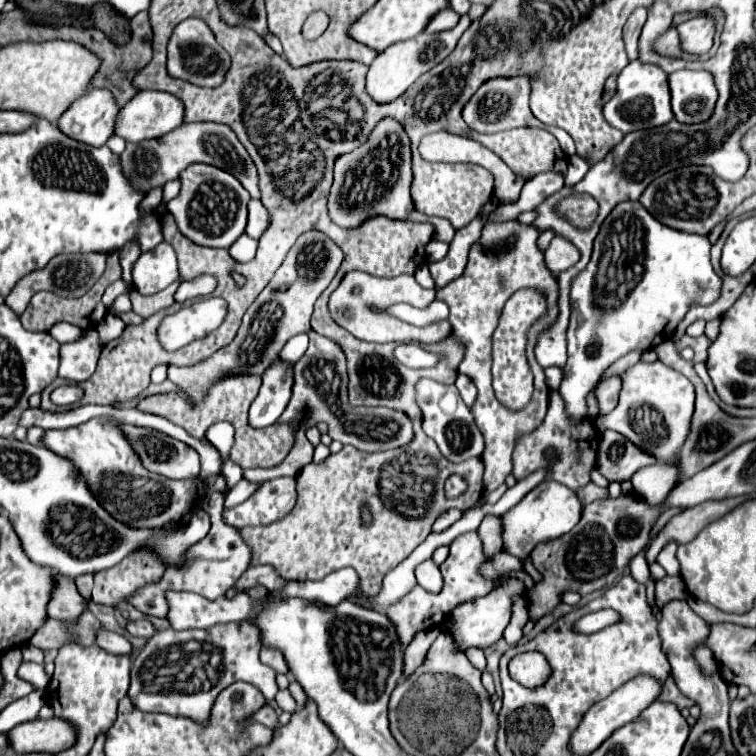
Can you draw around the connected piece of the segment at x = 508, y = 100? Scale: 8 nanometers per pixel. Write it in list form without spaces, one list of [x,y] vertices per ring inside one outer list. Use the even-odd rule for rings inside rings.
[[[511,77],[511,79],[491,79],[491,85],[487,85],[487,93],[475,93],[471,101],[463,109],[463,119],[467,125],[479,133],[499,133],[507,129],[517,127],[539,127],[549,133],[553,133],[561,145],[561,149],[571,157],[575,155],[575,143],[571,135],[559,127],[551,127],[541,123],[529,109],[529,95],[531,95],[531,79],[525,77]]]

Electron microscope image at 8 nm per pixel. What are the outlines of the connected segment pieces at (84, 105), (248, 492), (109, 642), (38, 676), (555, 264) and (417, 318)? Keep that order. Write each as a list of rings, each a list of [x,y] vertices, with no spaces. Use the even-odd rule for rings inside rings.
[[[91,89],[67,107],[59,117],[57,127],[67,137],[87,143],[91,147],[101,147],[113,135],[113,123],[119,107],[113,101],[111,91]]]
[[[241,479],[225,497],[225,507],[235,507],[239,503],[243,503],[245,499],[249,499],[255,491],[259,489],[259,483],[251,483],[247,479]]]
[[[107,629],[99,631],[97,645],[103,647],[105,651],[109,651],[109,653],[115,653],[115,655],[131,655],[131,651],[133,651],[133,645],[123,635],[111,633]]]
[[[21,663],[21,667],[19,667],[19,677],[21,679],[25,679],[25,681],[29,681],[29,683],[33,683],[37,689],[45,689],[47,687],[47,683],[49,683],[49,677],[47,677],[47,673],[43,671],[43,665],[39,665],[39,663]]]
[[[553,237],[551,245],[547,247],[545,251],[545,263],[547,263],[547,269],[557,275],[569,267],[573,267],[575,263],[579,261],[579,251],[567,241],[567,239],[561,239],[561,237]]]
[[[433,301],[429,307],[425,309],[415,309],[415,307],[409,307],[409,305],[401,305],[399,307],[399,313],[397,313],[401,319],[413,323],[413,325],[431,325],[431,323],[439,323],[439,321],[445,321],[447,315],[449,315],[449,307],[443,303],[443,301]]]

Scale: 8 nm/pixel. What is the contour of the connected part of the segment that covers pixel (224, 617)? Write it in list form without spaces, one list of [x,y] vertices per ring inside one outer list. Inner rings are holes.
[[[167,593],[167,601],[171,605],[169,609],[169,623],[173,629],[181,631],[181,629],[207,629],[211,625],[217,625],[217,623],[231,623],[231,621],[243,621],[247,619],[247,615],[251,615],[251,607],[255,607],[255,603],[261,603],[261,599],[253,599],[249,597],[247,593],[237,593],[233,599],[215,599],[215,601],[209,601],[209,599],[203,599],[201,595],[195,595],[195,593]]]

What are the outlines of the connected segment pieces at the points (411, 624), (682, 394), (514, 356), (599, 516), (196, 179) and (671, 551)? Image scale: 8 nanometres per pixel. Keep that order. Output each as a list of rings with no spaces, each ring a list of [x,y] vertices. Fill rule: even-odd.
[[[477,531],[463,533],[451,541],[449,557],[439,565],[439,571],[443,575],[443,589],[439,593],[429,593],[421,585],[415,585],[405,597],[401,597],[397,603],[387,607],[385,615],[391,619],[391,623],[395,623],[395,631],[399,635],[399,641],[403,643],[403,649],[411,643],[411,637],[415,637],[419,631],[441,627],[443,625],[441,621],[447,619],[447,615],[453,611],[453,607],[457,607],[459,603],[469,601],[473,597],[487,595],[491,589],[495,589],[499,585],[497,579],[487,579],[481,575],[481,565],[485,561],[487,559],[483,555],[483,543],[481,543]]]
[[[655,361],[629,367],[621,373],[621,383],[623,389],[619,393],[617,407],[593,421],[597,431],[613,429],[631,439],[635,445],[643,447],[643,451],[655,455],[659,461],[673,463],[689,435],[689,423],[693,415],[695,389],[691,387],[689,379],[661,361]]]
[[[523,289],[517,291],[503,309],[503,315],[499,319],[499,325],[493,333],[493,389],[497,399],[507,405],[509,409],[521,409],[529,403],[531,391],[533,391],[533,375],[529,371],[527,359],[525,359],[525,343],[527,343],[527,329],[533,325],[537,317],[545,313],[545,297],[539,295],[539,291]]]
[[[623,493],[617,499],[597,499],[585,505],[581,521],[559,539],[551,543],[539,543],[533,551],[533,565],[543,573],[543,581],[529,591],[529,615],[541,619],[555,609],[563,591],[577,591],[579,595],[593,593],[609,587],[617,575],[629,565],[629,561],[641,553],[649,541],[649,533],[663,513],[663,503],[649,505],[643,497]]]
[[[195,163],[183,169],[179,181],[179,195],[167,203],[167,211],[175,217],[179,231],[203,247],[231,247],[231,243],[245,233],[247,225],[249,193],[243,185],[231,173],[205,163]]]
[[[669,543],[657,557],[657,563],[667,571],[667,575],[679,575],[679,561],[675,559],[675,551],[677,551],[677,545]]]

